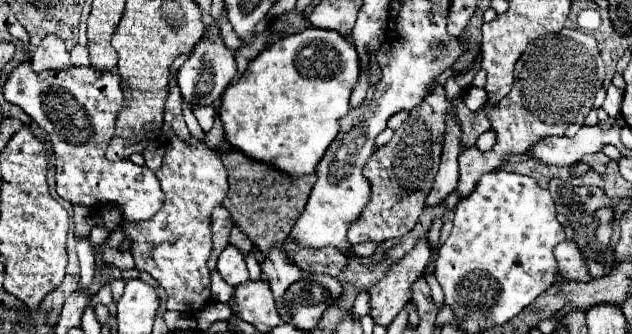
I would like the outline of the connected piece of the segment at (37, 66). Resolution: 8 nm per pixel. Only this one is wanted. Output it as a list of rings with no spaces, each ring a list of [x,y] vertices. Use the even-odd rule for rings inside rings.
[[[47,34],[41,44],[31,52],[31,66],[35,72],[69,68],[71,62],[65,42],[57,34]]]

